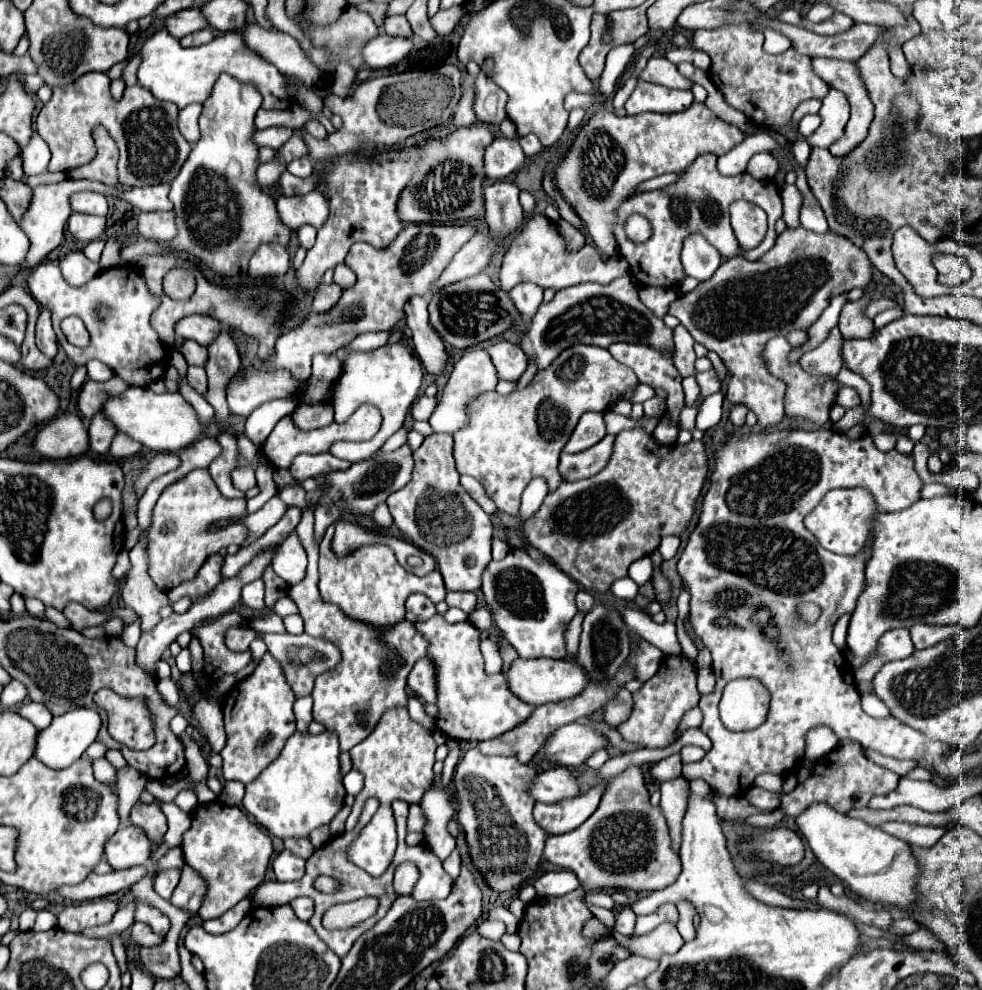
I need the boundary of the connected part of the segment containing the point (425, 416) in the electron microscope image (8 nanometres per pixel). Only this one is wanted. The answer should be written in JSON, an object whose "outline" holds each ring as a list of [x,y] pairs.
{"outline":[[[419,396],[411,408],[411,414],[415,420],[429,420],[433,410],[437,406],[437,400],[435,398],[429,398],[429,396]]]}

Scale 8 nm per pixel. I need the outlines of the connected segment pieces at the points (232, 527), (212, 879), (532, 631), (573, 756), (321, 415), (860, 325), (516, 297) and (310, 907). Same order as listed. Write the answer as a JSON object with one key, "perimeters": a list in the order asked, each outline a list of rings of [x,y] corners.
{"perimeters":[[[[195,470],[183,480],[171,484],[153,510],[153,522],[149,530],[149,574],[159,586],[167,592],[181,582],[195,578],[199,566],[207,556],[227,548],[229,544],[243,546],[247,542],[249,530],[243,522],[247,516],[247,502],[243,498],[225,498],[207,470]]],[[[221,802],[201,804],[191,812],[191,820],[193,824],[183,834],[181,850],[185,862],[207,880],[209,892],[199,908],[199,916],[211,920],[225,914],[263,882],[273,844],[271,838],[237,806],[221,806]]],[[[513,548],[503,560],[499,562],[491,560],[491,564],[483,572],[481,590],[485,594],[487,606],[491,608],[497,628],[513,644],[513,648],[519,652],[521,658],[565,658],[563,632],[567,622],[577,614],[575,594],[579,592],[579,586],[563,570],[559,570],[557,564],[553,564],[549,558],[533,560],[525,550]]],[[[573,722],[555,730],[555,734],[545,742],[539,756],[561,766],[581,766],[593,752],[605,748],[607,744],[607,736],[597,732],[591,724]]],[[[299,402],[289,416],[295,420],[295,426],[301,430],[321,428],[321,426],[329,426],[333,422],[333,406],[331,404],[307,406],[307,404]]],[[[871,290],[867,292],[861,300],[857,302],[847,302],[841,310],[841,316],[839,316],[839,324],[837,328],[841,330],[843,336],[847,338],[869,338],[873,334],[873,320],[865,316],[865,308],[867,308],[867,302],[871,300],[877,300],[877,298],[891,298],[879,290]]],[[[523,282],[523,284],[517,284],[509,292],[509,298],[515,302],[515,308],[521,314],[521,324],[517,326],[517,330],[525,332],[529,328],[533,316],[537,314],[539,304],[543,302],[543,288],[537,284],[531,284],[531,282]]],[[[299,897],[291,901],[291,906],[295,910],[295,914],[303,920],[303,922],[309,922],[311,914],[314,914],[314,902],[309,897]]]]}

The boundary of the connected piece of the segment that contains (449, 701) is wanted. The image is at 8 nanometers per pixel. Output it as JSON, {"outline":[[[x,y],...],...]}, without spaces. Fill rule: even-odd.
{"outline":[[[441,614],[427,622],[415,624],[417,630],[429,640],[429,656],[437,666],[437,728],[455,740],[491,740],[515,726],[523,724],[535,706],[511,694],[503,674],[487,676],[483,670],[483,656],[479,650],[479,630],[469,620],[449,624]]]}

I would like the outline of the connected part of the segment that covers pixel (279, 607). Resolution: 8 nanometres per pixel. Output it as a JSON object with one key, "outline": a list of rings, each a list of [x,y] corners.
{"outline":[[[283,596],[283,598],[281,598],[279,602],[274,605],[272,611],[274,612],[274,610],[282,618],[284,618],[285,616],[289,616],[289,614],[297,614],[295,602],[293,602],[293,600],[289,598],[289,596]]]}

